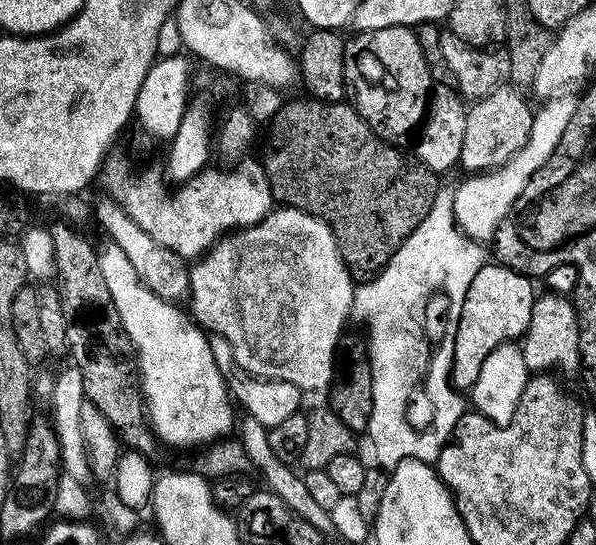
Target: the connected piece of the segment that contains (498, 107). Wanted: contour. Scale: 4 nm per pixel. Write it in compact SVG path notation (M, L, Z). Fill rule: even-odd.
M513 85L497 86L488 97L475 101L465 118L464 141L459 163L468 172L489 172L498 169L527 143L534 123L533 109L522 98L523 93Z

